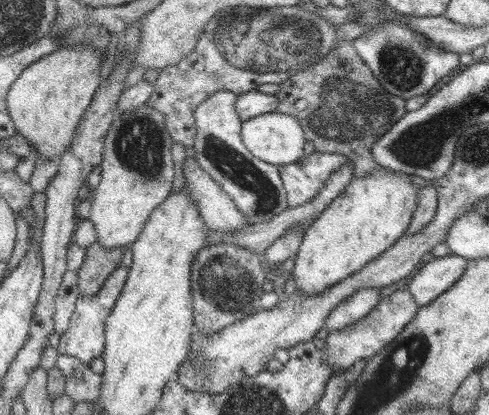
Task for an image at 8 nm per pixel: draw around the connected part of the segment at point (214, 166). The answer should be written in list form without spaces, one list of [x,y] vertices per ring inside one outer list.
[[[220,91],[211,94],[195,107],[193,112],[196,136],[190,146],[193,149],[193,160],[209,178],[233,202],[247,224],[260,223],[271,219],[287,208],[285,190],[279,178],[278,166],[261,162],[243,146],[240,139],[240,125],[234,103],[236,95]]]

